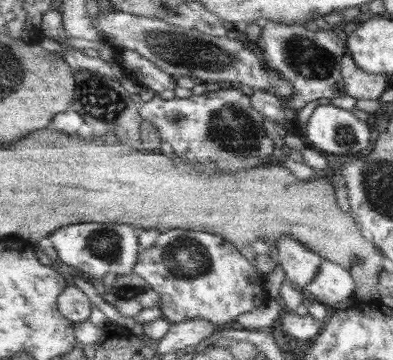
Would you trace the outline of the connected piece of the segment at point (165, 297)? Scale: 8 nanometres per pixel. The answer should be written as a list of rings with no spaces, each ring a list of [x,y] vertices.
[[[171,229],[160,234],[154,247],[142,249],[134,273],[146,279],[162,297],[163,315],[170,323],[206,318],[214,324],[236,322],[238,316],[269,303],[264,273],[256,269],[223,235]]]

